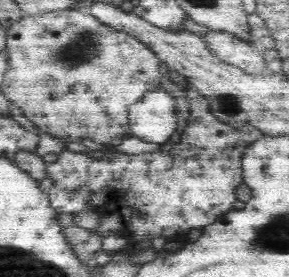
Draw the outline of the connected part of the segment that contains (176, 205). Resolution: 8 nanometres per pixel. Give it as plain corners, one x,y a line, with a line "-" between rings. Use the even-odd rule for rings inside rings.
188,86
183,88
185,96
187,98
187,108
189,108
189,116
187,116
187,122
185,122
185,128
179,136
179,142
173,142
173,140
167,140
167,142
161,142
159,150
155,152
141,152
141,154
123,154
123,152
111,152
106,148
103,150
103,155
101,158
94,158
89,154
89,152
70,152
69,150
61,150
57,152
57,160
51,162
51,164
46,164
45,176
49,180
53,180
53,187
57,189
63,189
69,191
69,193
75,193
75,195
81,191
83,193
83,201
85,201
85,209
88,208
91,212
95,212
99,216
99,226
93,230
93,233
99,235
101,240
107,238
109,234
118,234
123,238
130,240
132,243
140,242
147,238
147,240
154,238
166,238
168,240
174,239
177,235
189,232
191,228
200,228
207,226
209,223
213,222
217,216
222,213
227,212
239,205
237,200
237,187
241,186
244,182
243,176
243,158
245,158
245,152
249,152
249,148
256,144
258,140
267,136
264,132
261,132
258,128
255,128
250,122
241,122
237,126
231,126
226,122
223,122
214,112
212,112
211,103
209,99
195,87

